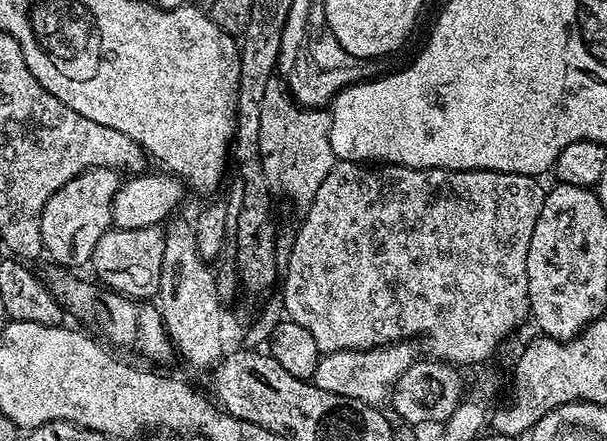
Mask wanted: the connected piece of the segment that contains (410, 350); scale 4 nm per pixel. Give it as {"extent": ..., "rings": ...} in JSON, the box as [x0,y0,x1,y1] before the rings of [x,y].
{"extent":[313,341,417,404],"rings":[[[410,341],[393,342],[390,346],[374,346],[371,350],[338,350],[332,354],[324,353],[317,364],[313,379],[317,388],[333,392],[337,396],[356,398],[362,402],[383,404],[388,401],[389,391],[417,355]]]}

